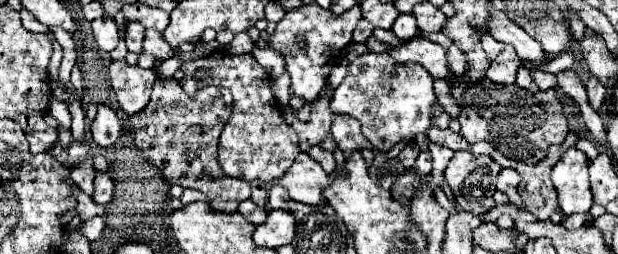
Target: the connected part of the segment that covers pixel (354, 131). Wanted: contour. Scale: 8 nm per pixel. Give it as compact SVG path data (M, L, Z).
M333 113L333 123L331 123L331 135L337 141L337 147L349 155L349 151L355 149L365 149L371 147L371 143L361 135L361 127L355 117Z

